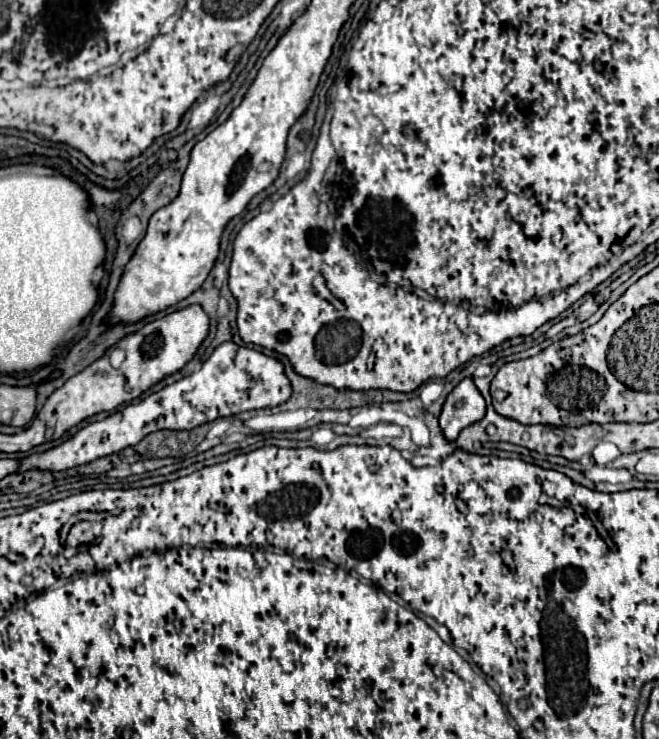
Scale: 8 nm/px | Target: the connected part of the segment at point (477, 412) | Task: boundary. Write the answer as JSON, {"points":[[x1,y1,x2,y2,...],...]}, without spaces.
{"points":[[472,379,460,381,454,391,448,395,442,415,440,427,446,439,456,439,465,427,480,421,486,413,486,401]]}

